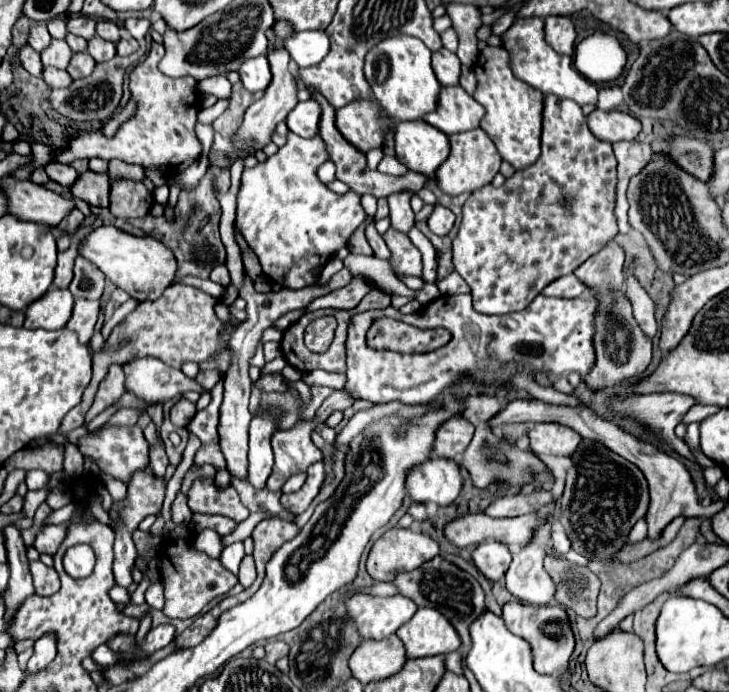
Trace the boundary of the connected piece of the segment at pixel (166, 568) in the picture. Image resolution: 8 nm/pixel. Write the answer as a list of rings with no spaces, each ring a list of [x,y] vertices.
[[[184,539],[166,543],[166,549],[164,553],[160,553],[160,557],[160,573],[164,575],[162,581],[166,587],[166,605],[162,611],[170,619],[196,617],[208,601],[212,601],[218,595],[226,595],[238,583],[238,579],[230,571],[226,571],[218,559],[210,559],[204,553],[194,551],[190,543],[184,543]]]

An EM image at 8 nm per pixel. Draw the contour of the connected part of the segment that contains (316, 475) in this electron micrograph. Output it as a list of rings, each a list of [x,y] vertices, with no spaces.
[[[322,461],[314,463],[308,471],[308,479],[306,483],[302,485],[300,491],[296,493],[282,493],[280,497],[280,505],[284,507],[284,511],[288,511],[290,515],[300,515],[308,509],[308,505],[312,503],[312,499],[318,495],[320,491],[320,485],[322,485],[322,479],[324,479],[324,467],[322,467]]]

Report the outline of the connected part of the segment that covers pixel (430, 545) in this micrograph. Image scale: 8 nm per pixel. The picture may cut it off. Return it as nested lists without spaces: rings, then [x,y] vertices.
[[[394,527],[386,531],[370,549],[366,569],[376,581],[392,581],[400,571],[412,571],[440,551],[432,537],[420,531]]]

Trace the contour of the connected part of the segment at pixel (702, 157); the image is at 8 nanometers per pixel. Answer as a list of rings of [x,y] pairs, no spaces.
[[[674,137],[670,147],[670,157],[676,159],[686,171],[692,171],[694,177],[706,183],[710,179],[710,165],[712,165],[712,147],[698,139],[688,137]]]

